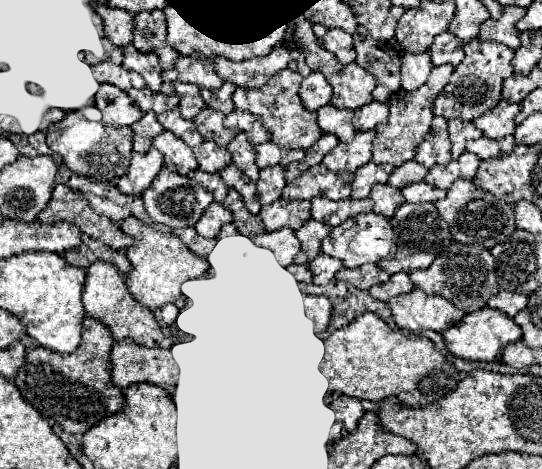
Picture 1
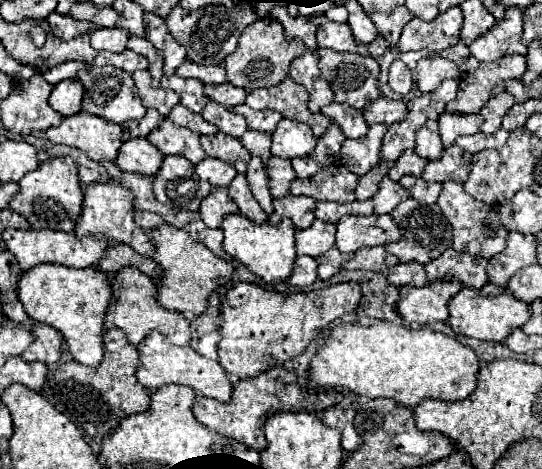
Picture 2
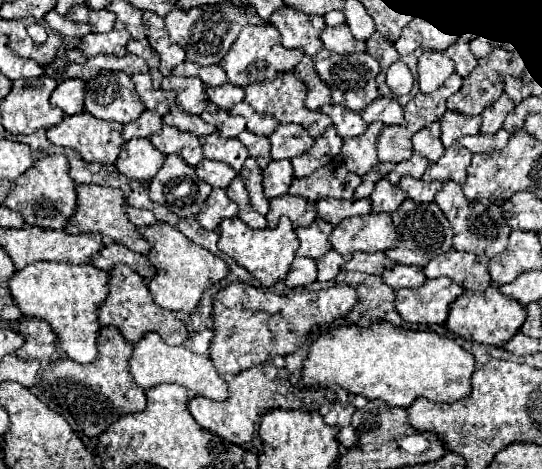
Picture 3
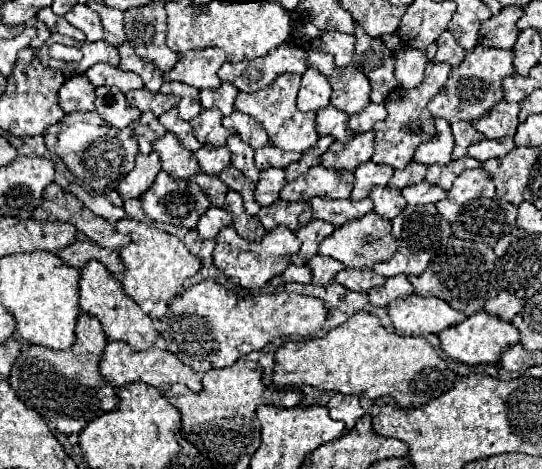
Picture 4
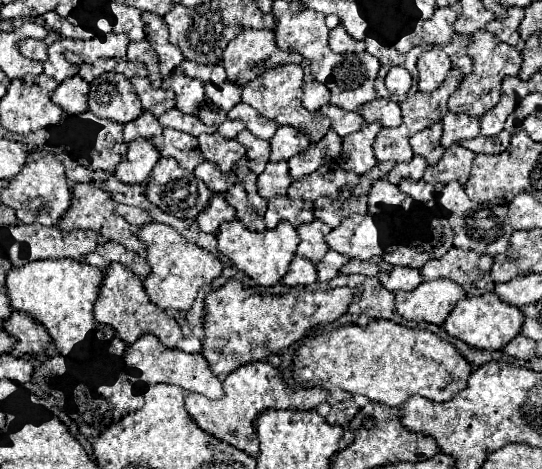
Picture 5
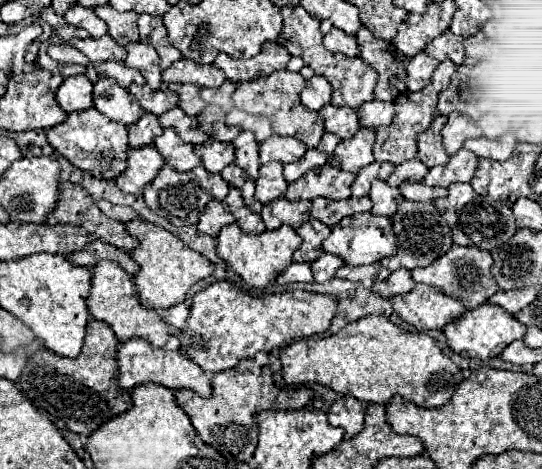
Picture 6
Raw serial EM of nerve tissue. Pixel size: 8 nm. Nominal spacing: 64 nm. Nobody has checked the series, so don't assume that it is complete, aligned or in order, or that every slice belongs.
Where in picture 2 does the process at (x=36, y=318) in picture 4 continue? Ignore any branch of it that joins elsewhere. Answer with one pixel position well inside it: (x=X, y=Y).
(x=74, y=301)

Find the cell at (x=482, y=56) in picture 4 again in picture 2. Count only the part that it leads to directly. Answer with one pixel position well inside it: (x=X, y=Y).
(x=489, y=80)

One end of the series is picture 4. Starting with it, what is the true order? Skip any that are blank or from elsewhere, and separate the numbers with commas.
4, 1, 6, 5, 3, 2

